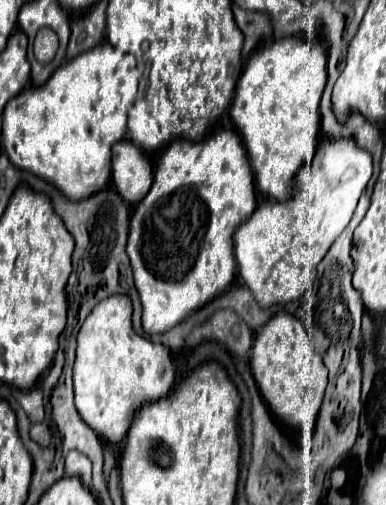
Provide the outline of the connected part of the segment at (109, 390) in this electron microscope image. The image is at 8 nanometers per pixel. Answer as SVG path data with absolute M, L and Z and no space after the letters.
M112 295L100 301L78 333L74 393L82 421L104 441L118 443L124 439L136 407L168 395L172 383L174 365L170 351L162 343L152 343L134 331L130 297Z

